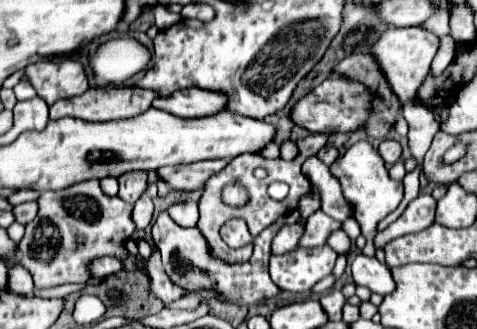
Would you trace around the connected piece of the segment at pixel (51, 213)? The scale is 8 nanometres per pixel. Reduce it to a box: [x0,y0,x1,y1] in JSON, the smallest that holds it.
[18,179,136,287]

